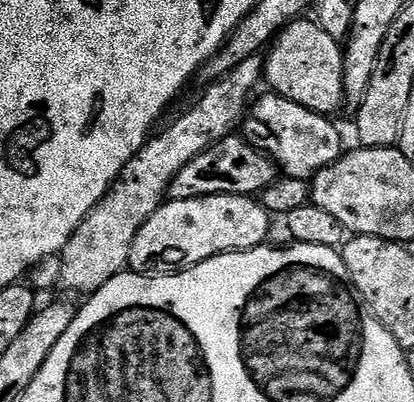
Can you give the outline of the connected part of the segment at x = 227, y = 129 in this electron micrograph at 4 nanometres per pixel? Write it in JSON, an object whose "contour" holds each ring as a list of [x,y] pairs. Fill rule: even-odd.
{"contour":[[[260,55],[246,59],[246,63],[238,63],[234,71],[219,81],[211,82],[208,90],[173,125],[149,136],[130,163],[122,167],[108,194],[89,211],[86,219],[82,219],[63,253],[59,254],[62,259],[60,285],[63,288],[68,288],[72,293],[91,295],[128,269],[130,247],[134,247],[134,239],[138,231],[142,231],[146,219],[150,219],[150,215],[165,204],[168,185],[174,175],[178,175],[186,163],[198,159],[202,151],[237,132],[257,92],[256,84],[261,84],[264,63],[265,58]]]}

